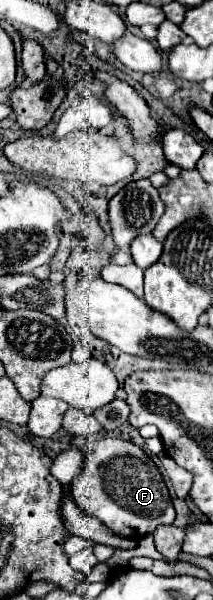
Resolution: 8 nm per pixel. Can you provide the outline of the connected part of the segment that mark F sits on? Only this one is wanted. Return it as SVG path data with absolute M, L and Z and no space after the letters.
M103 438L89 442L81 452L85 464L69 484L71 496L81 510L95 516L113 534L131 540L153 534L159 524L173 524L175 510L167 486L155 462L139 446L119 438Z

